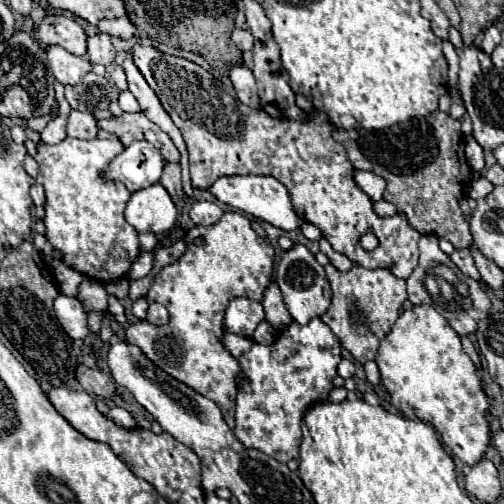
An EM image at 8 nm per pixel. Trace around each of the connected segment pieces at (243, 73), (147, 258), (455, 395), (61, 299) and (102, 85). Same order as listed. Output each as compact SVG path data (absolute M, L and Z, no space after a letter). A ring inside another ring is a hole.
M233 65L231 73L229 73L229 79L231 79L233 89L235 89L235 93L237 93L237 97L243 105L253 107L253 109L261 109L259 97L257 97L255 77L245 65Z
M145 251L137 257L137 261L133 263L133 269L129 271L129 279L139 279L151 273L153 269L153 261L155 261L155 253L153 251Z
M419 305L399 315L387 337L381 341L375 355L375 363L381 373L381 381L391 395L391 403L409 419L421 419L435 427L443 443L467 465L475 465L489 447L489 415L493 399L487 395L475 363L461 349L459 335L431 305Z
M61 293L55 299L55 315L71 339L85 339L89 335L87 313L83 311L83 305L77 301L77 297Z
M91 71L79 85L65 87L65 99L77 111L95 113L99 109L109 109L109 103L113 101L113 87L107 77Z

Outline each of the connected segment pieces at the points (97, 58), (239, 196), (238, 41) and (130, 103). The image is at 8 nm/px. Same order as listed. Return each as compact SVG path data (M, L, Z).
M105 33L87 37L87 57L91 63L109 65L115 59L115 49L111 45L111 37Z
M231 175L231 177L219 177L209 191L225 205L231 205L243 213L249 213L257 219L263 219L283 231L293 231L301 225L301 219L291 207L291 199L287 189L275 179L275 177L261 177L261 175Z
M233 29L231 39L239 47L239 51L251 51L253 49L253 35L247 29Z
M121 91L119 105L121 105L123 111L139 111L139 103L137 103L137 99L129 91Z

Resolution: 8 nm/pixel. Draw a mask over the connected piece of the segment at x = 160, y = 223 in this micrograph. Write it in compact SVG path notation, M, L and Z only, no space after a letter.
M161 183L139 189L131 193L131 199L125 209L125 221L133 225L139 233L163 233L175 225L177 209Z

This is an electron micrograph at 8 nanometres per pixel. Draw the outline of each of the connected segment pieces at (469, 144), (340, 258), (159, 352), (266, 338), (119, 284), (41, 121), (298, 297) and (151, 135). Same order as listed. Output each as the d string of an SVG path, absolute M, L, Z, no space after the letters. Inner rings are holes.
M469 135L469 137L465 137L467 141L465 141L465 155L467 155L467 161L469 161L469 165L471 165L471 169L473 171L481 171L483 167L485 167L485 155L483 155L483 147Z
M321 239L321 241L319 241L319 249L321 249L329 259L331 259L331 263L333 263L339 271L349 271L349 269L351 269L351 265L353 265L353 263L351 263L345 255L337 253L337 251L329 245L329 241L327 241L327 239Z
M225 211L223 217L209 225L209 227L193 227L185 235L187 249L175 263L163 267L155 277L153 285L147 293L149 301L161 303L169 311L169 323L167 325L131 325L127 329L127 341L137 345L157 367L161 367L165 373L175 377L177 381L189 385L197 393L205 395L207 399L215 401L223 413L225 423L235 429L235 397L239 391L239 377L241 367L239 361L223 347L223 335L225 335L225 309L233 297L249 297L255 301L263 299L263 291L271 281L273 275L273 261L275 251L271 247L271 241L267 237L259 237L245 215L235 211ZM193 239L201 239L201 245L195 245Z
M263 320L255 329L255 333L253 333L253 341L255 343L265 343L265 345L269 345L269 343L273 343L276 338L276 331L270 326L266 320Z
M121 279L121 281L115 281L113 285L105 285L105 289L109 295L117 295L119 299L125 299L129 285L127 285L127 279Z
M55 101L55 105L53 105L53 109L47 113L47 115L39 115L39 117L31 117L31 119L21 119L31 131L37 131L37 133L41 133L43 129L45 129L45 125L57 115L57 107L59 107L59 103Z
M293 245L289 251L285 251L277 263L277 275L275 281L283 293L285 299L285 307L291 313L291 317L299 323L299 325L307 325L313 317L321 317L329 305L331 305L331 285L325 279L325 267L321 267L315 259L315 255L305 247L305 245Z
M123 113L121 117L103 119L99 121L99 129L117 135L123 145L129 145L139 139L147 139L161 151L165 161L179 161L181 157L171 137L165 131L161 131L153 121L149 121L143 113Z

